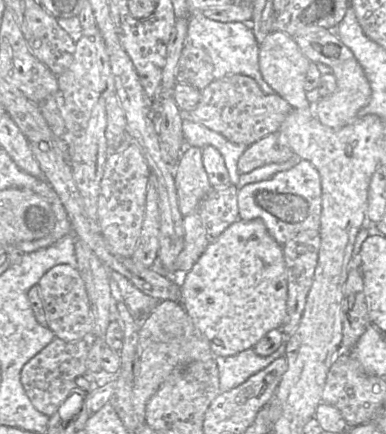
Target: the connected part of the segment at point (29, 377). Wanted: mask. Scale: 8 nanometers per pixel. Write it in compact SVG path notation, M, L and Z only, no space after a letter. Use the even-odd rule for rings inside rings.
M55 338L22 368L20 380L34 407L48 417L53 416L77 388L76 379L88 370L86 361L90 339L66 342Z

